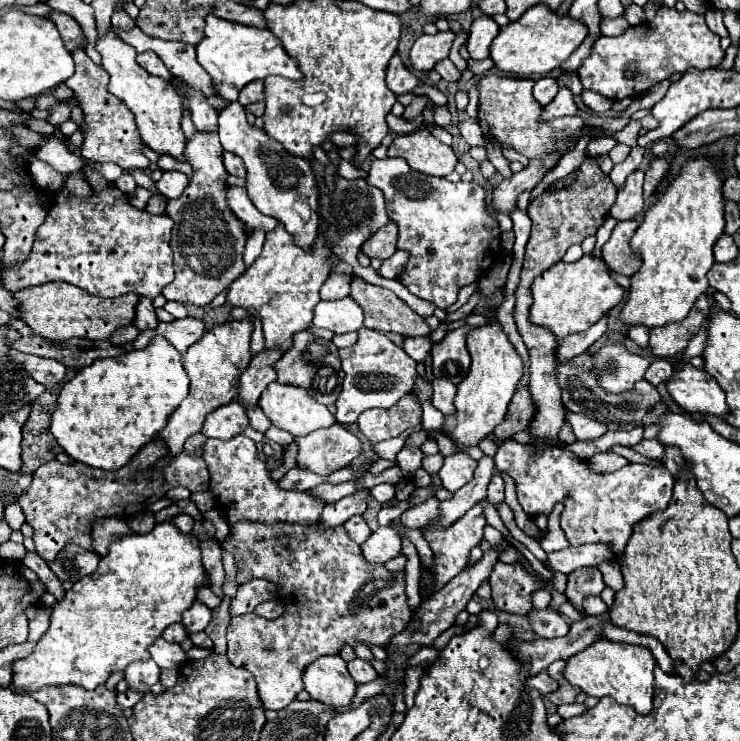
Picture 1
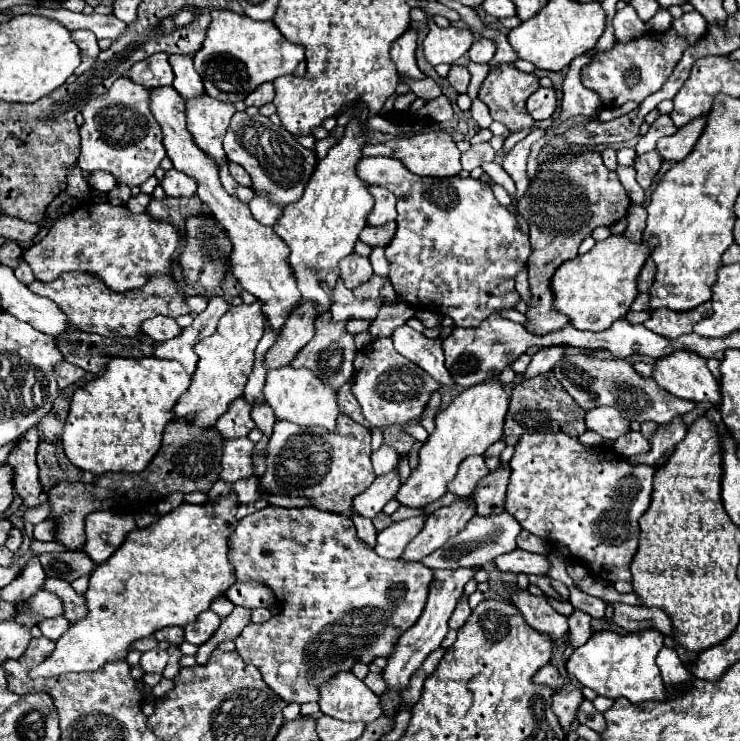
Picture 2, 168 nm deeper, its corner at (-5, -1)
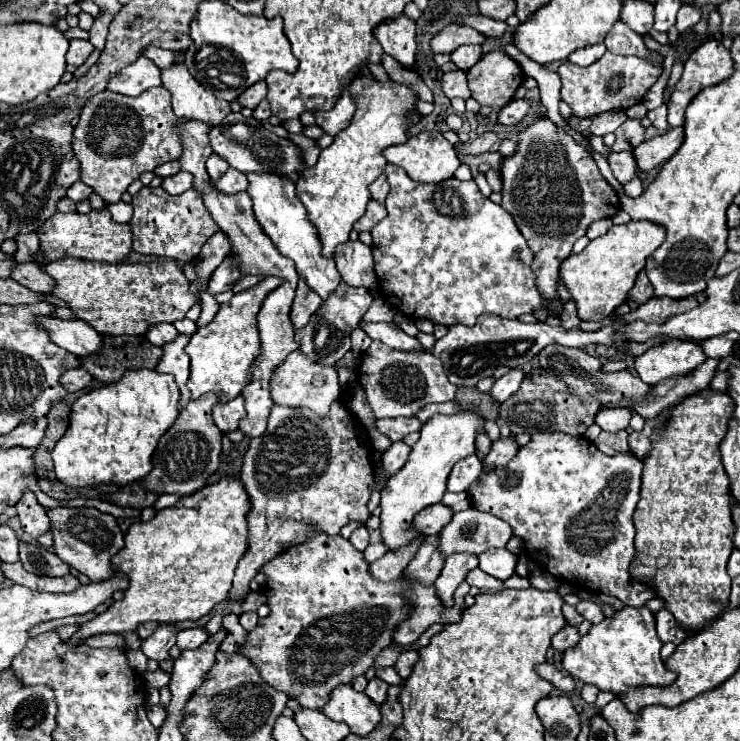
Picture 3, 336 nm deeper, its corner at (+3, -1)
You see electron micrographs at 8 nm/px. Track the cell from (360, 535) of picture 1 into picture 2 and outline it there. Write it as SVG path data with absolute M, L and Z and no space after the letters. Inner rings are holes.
M357 516L355 520L355 528L357 528L357 536L367 544L367 546L375 546L375 538L377 538L377 530L373 526L373 522L369 518Z

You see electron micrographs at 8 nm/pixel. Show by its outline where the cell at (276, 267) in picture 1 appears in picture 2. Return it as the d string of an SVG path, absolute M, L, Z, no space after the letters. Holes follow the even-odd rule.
M353 114L345 126L343 138L327 152L323 160L317 162L303 196L297 202L285 206L283 216L273 228L289 244L289 262L295 270L297 286L303 294L301 302L315 300L319 314L331 308L329 294L321 288L321 282L327 282L329 288L335 286L339 278L339 260L353 252L359 232L365 228L367 216L375 204L373 196L369 194L369 184L357 176L357 164L363 158L361 150L367 142L367 130L359 116Z

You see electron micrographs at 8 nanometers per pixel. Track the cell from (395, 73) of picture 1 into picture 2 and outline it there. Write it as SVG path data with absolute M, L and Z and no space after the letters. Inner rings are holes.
M409 28L393 46L391 46L391 58L397 64L397 72L407 78L425 78L425 74L419 70L415 60L415 48L417 48L417 32Z

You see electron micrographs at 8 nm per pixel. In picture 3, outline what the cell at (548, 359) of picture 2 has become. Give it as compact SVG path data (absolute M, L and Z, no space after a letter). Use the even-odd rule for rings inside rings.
M513 368L513 370L509 370L505 376L501 376L501 378L493 384L493 388L491 388L491 396L493 396L493 400L497 400L497 402L505 402L511 394L515 394L515 392L519 390L523 378L525 378L525 374L523 374L521 368Z

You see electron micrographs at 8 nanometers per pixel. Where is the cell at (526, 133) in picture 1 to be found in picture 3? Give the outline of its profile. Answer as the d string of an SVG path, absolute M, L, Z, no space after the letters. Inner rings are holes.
M493 50L467 72L467 78L471 96L481 106L501 110L507 106L507 102L513 100L525 74L515 60L507 58L507 54Z

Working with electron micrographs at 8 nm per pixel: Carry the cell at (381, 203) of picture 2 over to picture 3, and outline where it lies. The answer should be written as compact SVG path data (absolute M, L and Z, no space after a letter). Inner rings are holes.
M383 174L369 186L369 190L371 190L371 196L373 196L375 202L385 204L385 196L389 194L389 184L387 184L387 180L385 180Z

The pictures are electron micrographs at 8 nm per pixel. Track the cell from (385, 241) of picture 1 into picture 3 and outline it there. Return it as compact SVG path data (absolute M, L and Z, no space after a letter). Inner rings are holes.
M371 200L371 202L367 204L367 212L355 222L353 228L355 228L357 232L369 232L369 230L373 230L373 226L377 226L383 218L385 218L385 206L379 204L379 202L375 202L375 200Z

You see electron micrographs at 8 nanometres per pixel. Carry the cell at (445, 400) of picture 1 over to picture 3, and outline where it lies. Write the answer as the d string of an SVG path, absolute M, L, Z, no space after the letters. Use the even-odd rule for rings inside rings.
M361 322L361 328L373 338L379 340L395 350L425 350L417 338L407 336L397 324L393 322Z

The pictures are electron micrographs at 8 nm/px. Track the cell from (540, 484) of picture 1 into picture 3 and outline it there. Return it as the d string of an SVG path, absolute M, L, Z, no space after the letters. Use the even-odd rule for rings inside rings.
M537 432L519 448L507 464L507 470L503 468L483 476L483 482L469 486L467 492L477 510L503 518L513 528L513 534L525 540L529 556L557 580L617 596L625 606L643 606L655 592L645 584L635 584L629 574L629 564L635 556L633 512L639 502L641 470L643 462L631 452L605 456L585 436L575 438L563 432Z

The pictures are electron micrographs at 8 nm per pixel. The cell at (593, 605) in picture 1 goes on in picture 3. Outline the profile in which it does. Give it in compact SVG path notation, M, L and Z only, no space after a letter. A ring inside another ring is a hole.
M579 602L577 606L577 612L585 618L585 620L589 620L591 624L599 624L605 616L603 616L603 612L601 612L601 608L597 606L597 604L593 604L593 602Z

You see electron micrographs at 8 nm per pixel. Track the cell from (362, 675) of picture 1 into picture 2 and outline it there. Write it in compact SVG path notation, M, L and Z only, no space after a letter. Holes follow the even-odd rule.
M369 672L363 682L365 682L377 696L383 696L383 694L387 692L387 688L389 688L387 682L383 680L383 676L381 676L381 674L373 674L373 672Z

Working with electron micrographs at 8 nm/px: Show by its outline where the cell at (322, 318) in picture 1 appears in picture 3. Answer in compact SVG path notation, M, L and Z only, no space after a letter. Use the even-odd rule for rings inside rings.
M247 174L249 196L253 200L253 210L263 232L273 240L277 250L295 262L297 274L307 282L307 286L327 300L339 286L341 278L335 268L335 262L321 256L321 244L315 226L307 220L307 212L299 198L295 196L295 184L289 178L275 174Z

